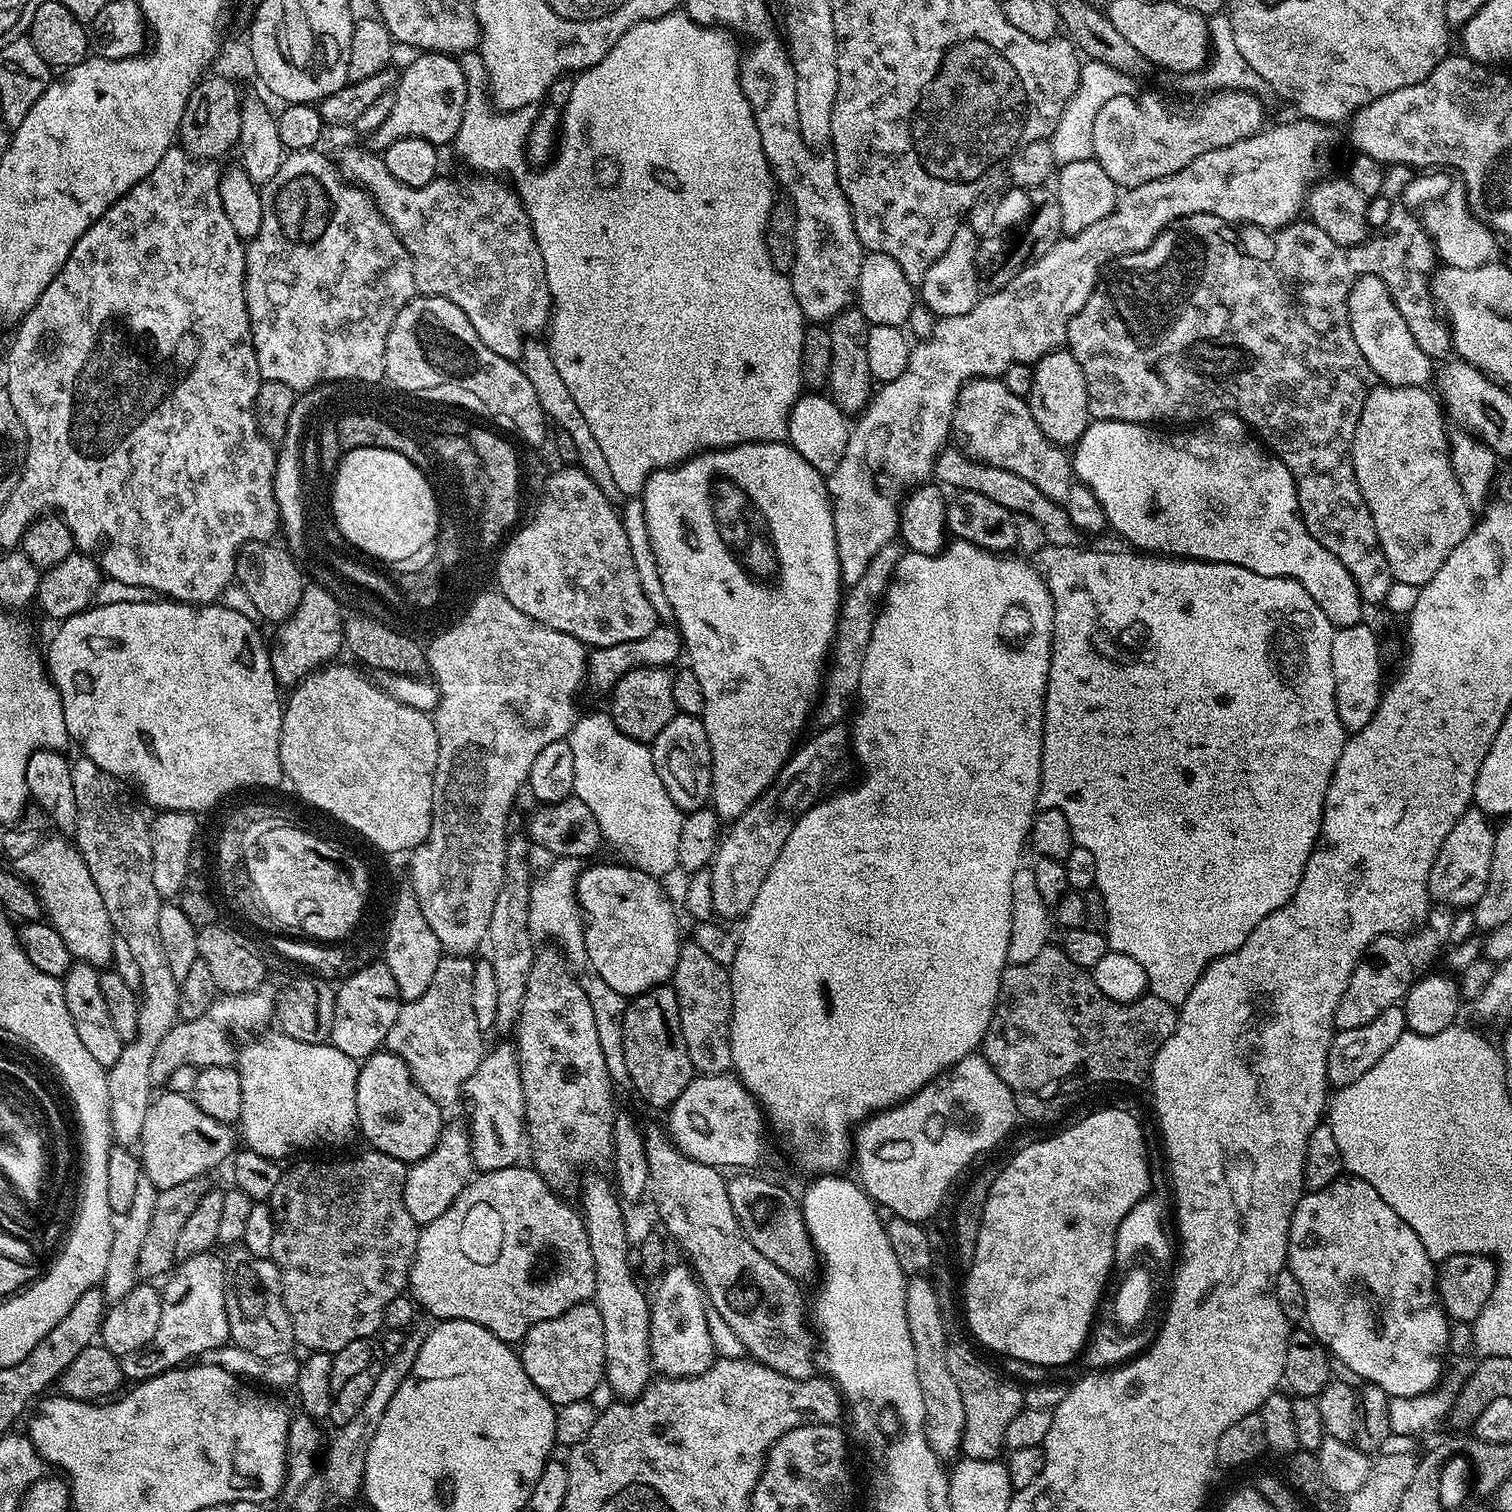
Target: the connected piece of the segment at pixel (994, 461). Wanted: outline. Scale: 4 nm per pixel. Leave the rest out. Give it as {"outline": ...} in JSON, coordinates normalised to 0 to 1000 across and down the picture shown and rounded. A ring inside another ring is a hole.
{"outline":[[[646,249],[646,251],[638,253],[631,269],[630,288],[632,293],[644,304],[649,304],[650,307],[660,308],[663,311],[671,311],[671,313],[674,313],[675,316],[679,316],[679,319],[687,321],[687,324],[689,324],[692,329],[703,332],[708,327],[710,313],[707,300],[702,294],[694,292],[692,287],[687,284],[687,279],[684,279],[684,274],[681,274],[679,264],[669,259],[663,251]]]}

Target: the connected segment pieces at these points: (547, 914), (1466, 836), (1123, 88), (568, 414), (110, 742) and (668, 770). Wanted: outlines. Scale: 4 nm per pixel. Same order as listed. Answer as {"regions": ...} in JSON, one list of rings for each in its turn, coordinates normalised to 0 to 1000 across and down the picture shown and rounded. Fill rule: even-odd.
{"regions":[[[[368,567],[360,577],[353,581],[351,589],[351,607],[349,614],[353,620],[363,619],[363,622],[379,636],[387,634],[386,610],[384,597],[381,596],[381,581],[385,576],[385,571],[381,567]]],[[[972,534],[966,540],[956,553],[956,556],[952,561],[951,567],[949,568],[948,573],[946,573],[946,581],[944,581],[944,591],[950,598],[955,598],[956,600],[962,602],[973,601],[980,594],[980,591],[984,585],[985,581],[985,573],[987,571],[987,558],[989,548],[984,545],[983,541],[978,534]]],[[[720,40],[715,42],[713,57],[705,69],[705,73],[702,73],[702,78],[700,79],[700,83],[695,89],[696,99],[699,109],[703,110],[708,107],[716,107],[723,105],[724,99],[724,78],[726,78],[726,73],[734,67],[734,65],[747,63],[752,60],[753,53],[751,50],[745,50],[742,46],[737,46],[737,44],[731,44],[731,41],[724,41]]],[[[357,224],[347,225],[343,240],[345,247],[348,247],[348,250],[351,250],[351,255],[353,255],[353,261],[356,261],[356,266],[358,269],[360,276],[370,285],[377,287],[377,290],[380,290],[381,307],[386,310],[388,314],[403,329],[407,329],[408,325],[406,321],[406,316],[403,314],[403,308],[401,306],[401,303],[398,301],[398,295],[396,295],[396,292],[390,284],[390,281],[388,280],[388,276],[385,274],[385,271],[380,267],[380,263],[378,262],[374,253],[372,253],[372,250],[369,247],[369,242],[366,242],[366,237],[364,234],[362,227],[359,224],[357,225]]],[[[110,396],[99,398],[63,399],[55,405],[44,407],[36,413],[37,419],[32,426],[32,431],[30,429],[30,442],[40,460],[46,487],[54,495],[53,497],[61,502],[70,512],[81,516],[93,526],[97,525],[101,532],[108,532],[108,534],[135,534],[135,532],[140,532],[140,529],[146,526],[148,521],[153,521],[153,519],[161,519],[161,516],[183,516],[183,481],[185,481],[185,473],[188,471],[187,455],[183,452],[179,440],[176,421],[175,423],[169,414],[169,410],[152,403],[147,398],[120,401],[118,397]]],[[[446,473],[431,490],[433,509],[438,515],[438,520],[446,528],[450,536],[454,538],[466,534],[471,526],[471,497],[466,478],[462,474]]]]}

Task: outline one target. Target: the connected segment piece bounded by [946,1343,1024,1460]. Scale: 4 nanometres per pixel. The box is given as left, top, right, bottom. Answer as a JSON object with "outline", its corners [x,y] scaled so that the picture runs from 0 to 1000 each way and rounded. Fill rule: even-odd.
{"outline":[[[630,888],[626,896],[626,903],[628,906],[631,914],[634,914],[634,922],[636,922],[636,933],[639,933],[639,940],[636,946],[634,960],[642,965],[658,966],[661,960],[665,960],[665,943],[671,940],[671,938],[677,931],[675,919],[666,915],[663,911],[648,897],[645,897],[638,889]],[[653,939],[659,939],[659,944],[653,942]]]}

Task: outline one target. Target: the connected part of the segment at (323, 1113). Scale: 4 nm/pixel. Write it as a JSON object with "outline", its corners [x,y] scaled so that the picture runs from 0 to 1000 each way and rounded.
{"outline":[[[185,681],[180,682],[165,687],[167,688],[157,696],[160,716],[160,737],[157,746],[161,756],[162,754],[166,761],[176,766],[188,769],[190,765],[195,765],[198,763],[195,762],[200,759],[220,759],[229,756],[233,751],[235,752],[238,704],[226,697],[219,689],[197,689],[197,687],[188,685]]]}

